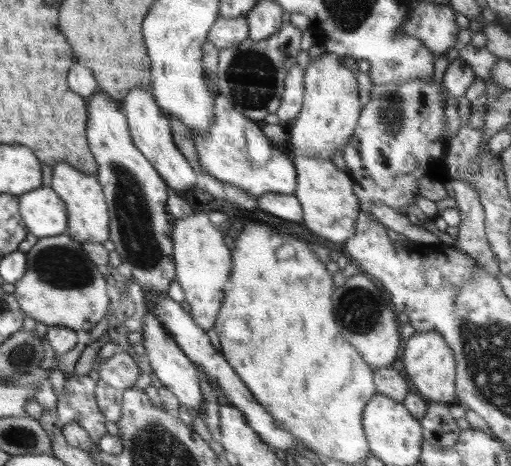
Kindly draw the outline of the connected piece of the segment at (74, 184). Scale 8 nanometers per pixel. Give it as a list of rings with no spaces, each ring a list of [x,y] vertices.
[[[61,162],[52,167],[51,189],[66,201],[69,226],[64,233],[67,236],[82,244],[85,242],[103,243],[110,240],[108,206],[95,174],[82,172],[81,169]]]

